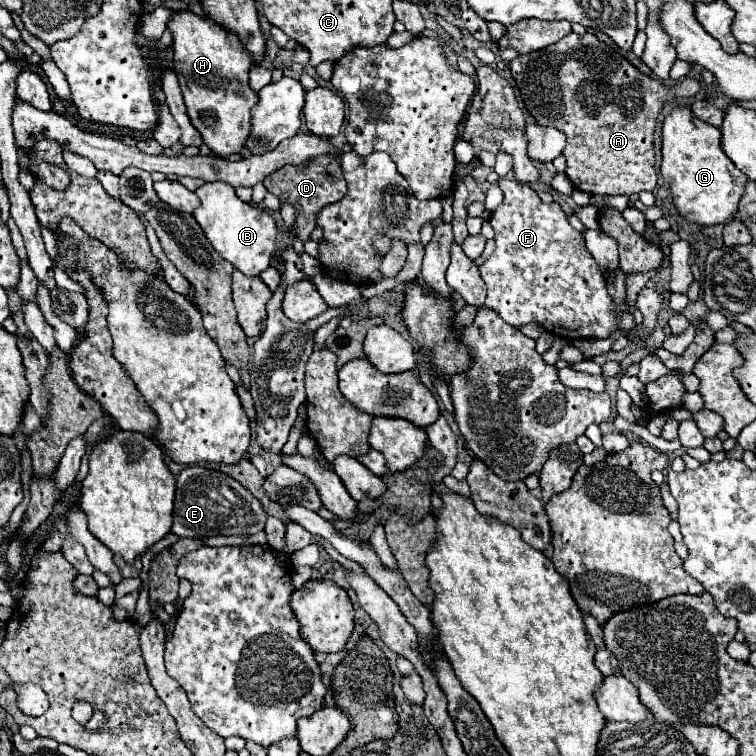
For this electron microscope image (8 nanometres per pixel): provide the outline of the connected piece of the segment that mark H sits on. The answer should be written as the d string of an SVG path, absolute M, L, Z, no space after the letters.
M190 10L174 12L168 20L168 30L172 32L172 68L178 76L192 126L216 156L238 154L246 134L250 134L250 110L258 102L258 94L248 84L252 58L238 38Z

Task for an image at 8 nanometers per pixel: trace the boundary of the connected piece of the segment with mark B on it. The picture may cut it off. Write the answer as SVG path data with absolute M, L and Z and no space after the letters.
M226 182L202 184L196 190L196 196L200 198L200 206L198 210L194 210L192 216L204 230L212 248L234 268L238 268L244 276L258 276L262 270L266 270L270 266L270 258L276 252L278 236L276 220L272 218L272 214L260 206L242 202L236 196L234 188Z

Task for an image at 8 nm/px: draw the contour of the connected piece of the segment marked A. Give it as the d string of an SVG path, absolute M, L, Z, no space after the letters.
M574 32L566 34L556 44L542 50L516 56L510 62L512 76L520 88L526 110L542 126L552 126L566 136L566 176L576 190L588 192L592 196L616 196L616 194L638 194L642 190L656 190L656 170L654 170L654 128L662 106L672 98L688 98L700 90L698 80L686 78L684 86L666 88L658 80L644 76L636 70L624 56L614 48L600 42L592 32L578 36Z

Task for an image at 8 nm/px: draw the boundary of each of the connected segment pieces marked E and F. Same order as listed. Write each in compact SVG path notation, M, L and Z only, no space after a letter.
M186 466L176 480L174 498L174 526L170 534L178 538L200 538L210 536L232 536L232 534L256 534L264 530L266 512L260 502L234 478L208 470L202 466Z
M502 178L498 186L504 194L504 200L490 216L490 224L496 232L494 234L496 250L480 266L480 276L488 288L484 306L494 310L510 326L536 322L544 330L560 338L570 338L570 340L608 338L608 332L614 332L620 322L620 312L626 310L632 314L632 308L628 302L620 308L612 302L608 288L606 288L606 278L602 276L602 270L598 268L596 260L588 252L584 236L570 226L558 202L544 204L528 184Z

